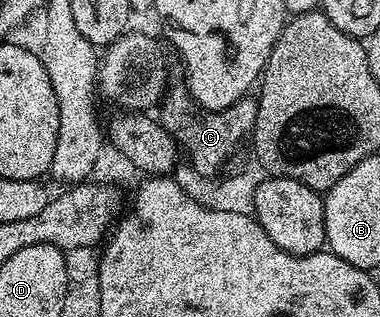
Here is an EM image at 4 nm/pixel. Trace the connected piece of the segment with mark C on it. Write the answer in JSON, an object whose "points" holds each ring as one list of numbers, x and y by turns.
{"points":[[170,84,165,90,164,97,159,102,159,120,161,125,170,133,177,141,178,146,189,156,189,161,193,164,193,169,197,173,202,173,205,177,213,177,220,171,221,165,225,165,229,161,229,156,240,147,246,144,247,138,252,134,255,127,255,119,257,118,257,99,256,96,246,95,241,97,231,107,226,109,214,109,206,111,193,100,193,96,189,94,188,88,184,84]]}

